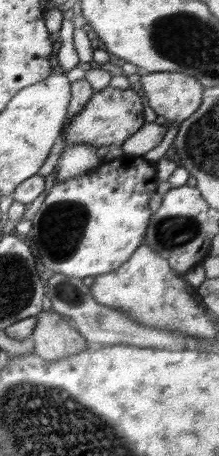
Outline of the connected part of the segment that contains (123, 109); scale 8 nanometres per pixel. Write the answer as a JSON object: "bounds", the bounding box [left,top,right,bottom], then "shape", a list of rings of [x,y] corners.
{"bounds":[58,85,145,149],"shape":[[[108,85],[105,89],[94,90],[93,97],[85,105],[85,109],[71,121],[66,121],[58,140],[66,142],[65,148],[70,149],[74,144],[87,143],[93,148],[119,147],[130,136],[133,136],[145,124],[144,106],[142,98],[133,89],[112,88]]]}

